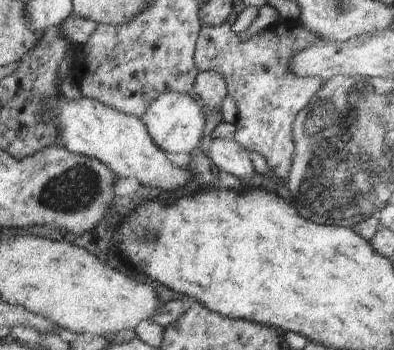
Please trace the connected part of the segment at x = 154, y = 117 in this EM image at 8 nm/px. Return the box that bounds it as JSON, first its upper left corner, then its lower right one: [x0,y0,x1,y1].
[139,92,204,153]

